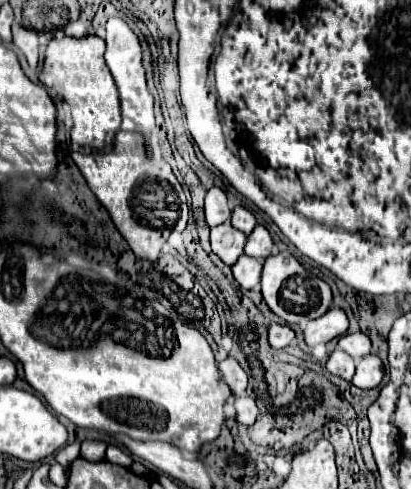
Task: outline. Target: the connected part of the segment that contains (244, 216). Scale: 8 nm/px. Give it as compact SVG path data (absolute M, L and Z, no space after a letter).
M236 206L234 212L232 212L232 226L250 234L256 226L256 218L252 212L248 212L244 206Z

